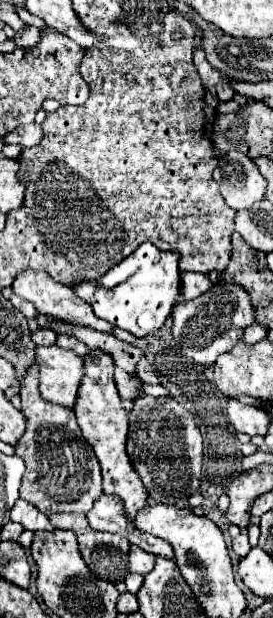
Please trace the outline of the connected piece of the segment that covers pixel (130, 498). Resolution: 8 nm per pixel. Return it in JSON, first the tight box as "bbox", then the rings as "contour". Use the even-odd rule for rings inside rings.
{"bbox":[74,348,148,518],"contour":[[[94,348],[84,356],[84,378],[82,378],[78,398],[74,404],[74,414],[78,418],[78,426],[82,430],[84,440],[92,446],[96,458],[100,460],[104,492],[120,496],[124,502],[124,508],[126,508],[126,516],[132,518],[132,514],[136,514],[136,510],[146,506],[148,494],[126,454],[128,412],[122,408],[122,400],[118,396],[118,388],[114,382],[114,368],[116,368],[116,364],[114,364],[112,356],[104,350]]]}

